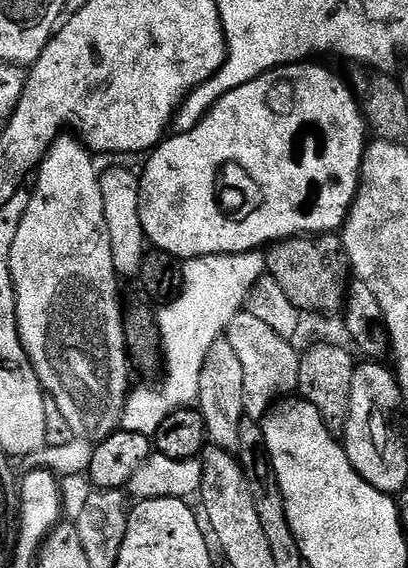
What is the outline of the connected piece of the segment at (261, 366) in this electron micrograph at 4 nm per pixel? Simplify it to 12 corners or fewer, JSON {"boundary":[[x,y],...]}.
{"boundary":[[260,318],[225,338],[245,373],[246,418],[262,420],[299,386],[295,343]]}

